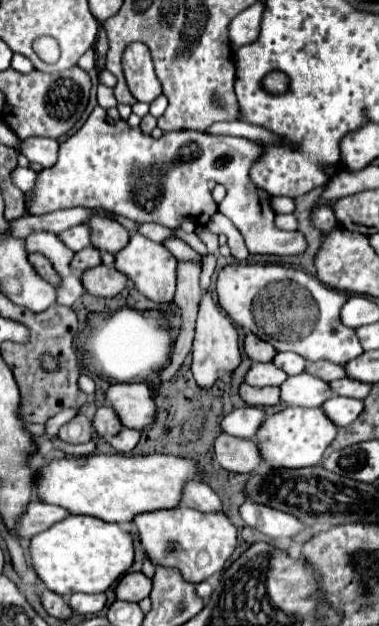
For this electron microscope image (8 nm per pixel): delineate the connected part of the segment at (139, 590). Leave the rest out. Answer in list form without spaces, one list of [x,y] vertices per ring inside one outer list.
[[[127,573],[117,585],[117,599],[133,597],[133,601],[141,601],[151,593],[151,579],[143,573]]]

